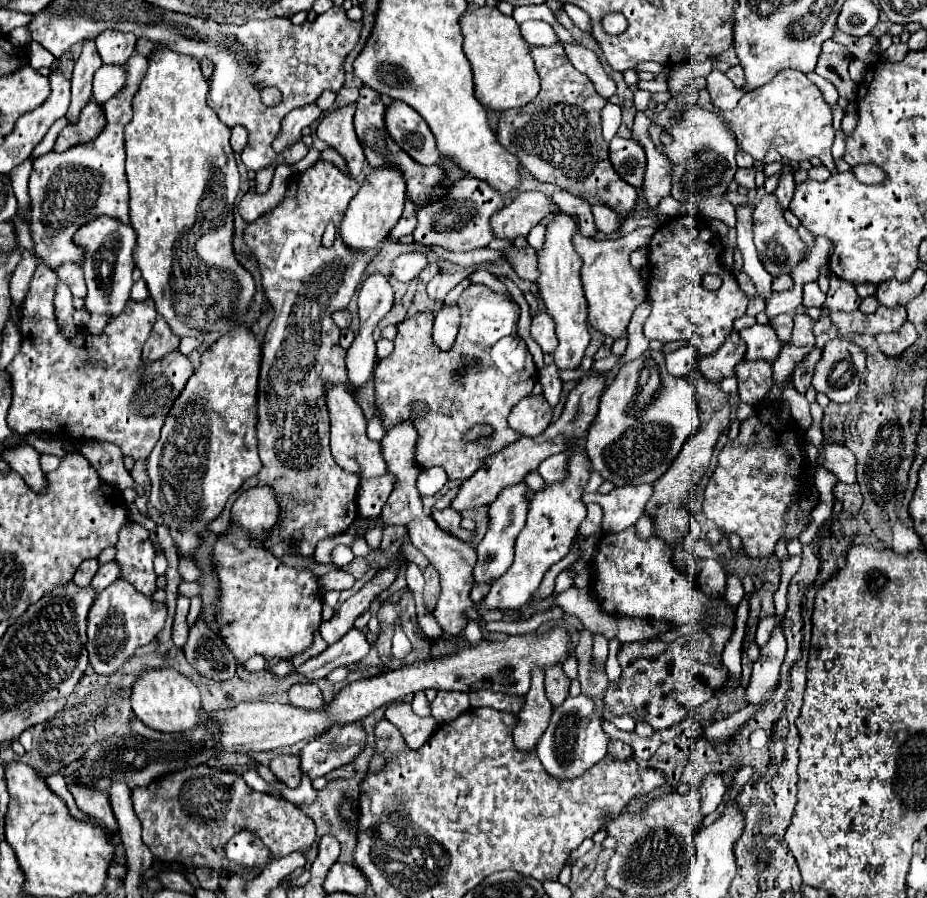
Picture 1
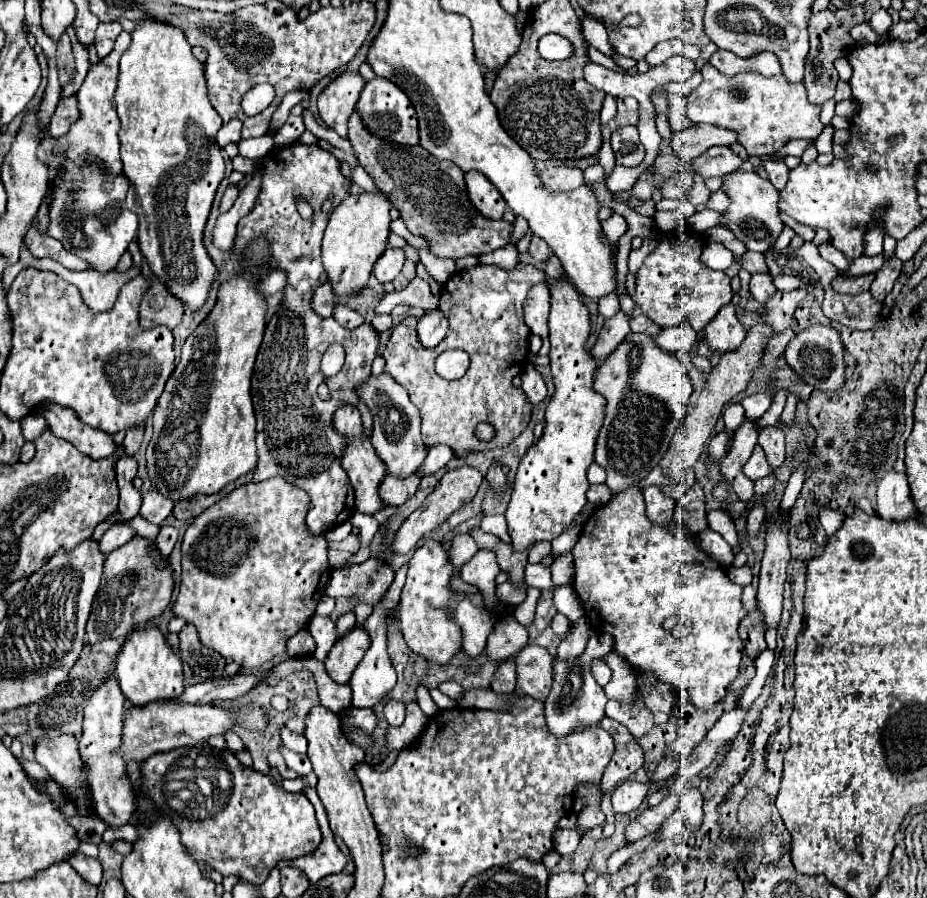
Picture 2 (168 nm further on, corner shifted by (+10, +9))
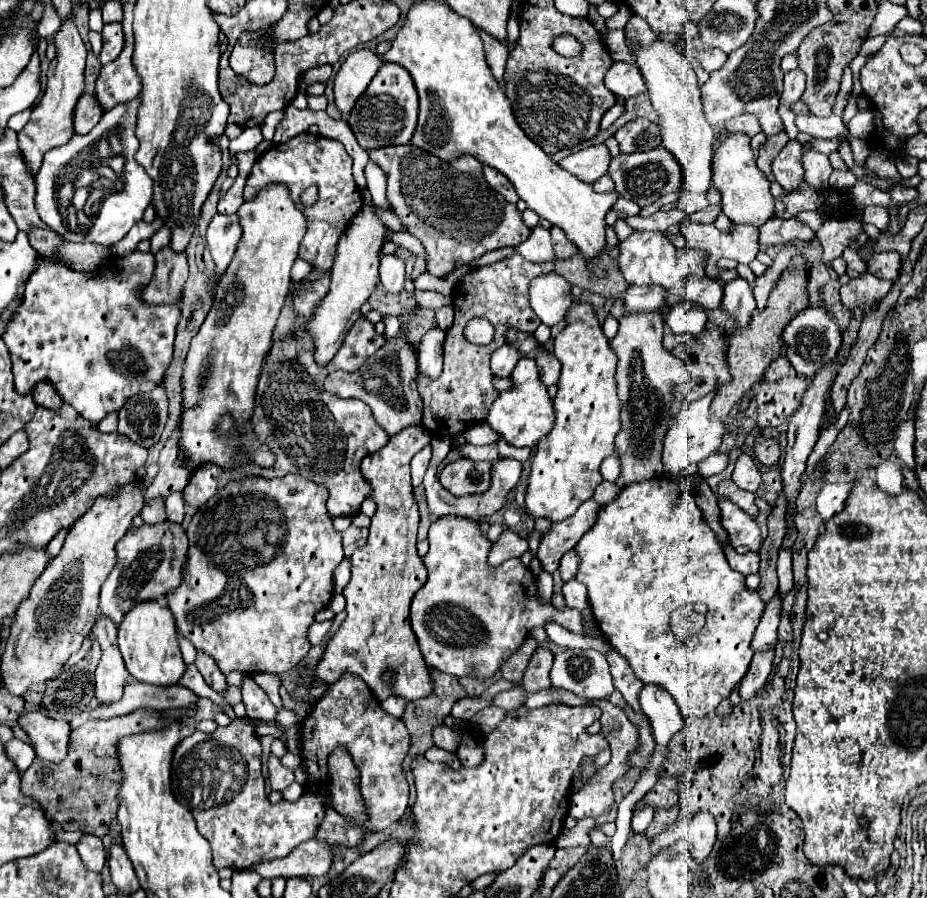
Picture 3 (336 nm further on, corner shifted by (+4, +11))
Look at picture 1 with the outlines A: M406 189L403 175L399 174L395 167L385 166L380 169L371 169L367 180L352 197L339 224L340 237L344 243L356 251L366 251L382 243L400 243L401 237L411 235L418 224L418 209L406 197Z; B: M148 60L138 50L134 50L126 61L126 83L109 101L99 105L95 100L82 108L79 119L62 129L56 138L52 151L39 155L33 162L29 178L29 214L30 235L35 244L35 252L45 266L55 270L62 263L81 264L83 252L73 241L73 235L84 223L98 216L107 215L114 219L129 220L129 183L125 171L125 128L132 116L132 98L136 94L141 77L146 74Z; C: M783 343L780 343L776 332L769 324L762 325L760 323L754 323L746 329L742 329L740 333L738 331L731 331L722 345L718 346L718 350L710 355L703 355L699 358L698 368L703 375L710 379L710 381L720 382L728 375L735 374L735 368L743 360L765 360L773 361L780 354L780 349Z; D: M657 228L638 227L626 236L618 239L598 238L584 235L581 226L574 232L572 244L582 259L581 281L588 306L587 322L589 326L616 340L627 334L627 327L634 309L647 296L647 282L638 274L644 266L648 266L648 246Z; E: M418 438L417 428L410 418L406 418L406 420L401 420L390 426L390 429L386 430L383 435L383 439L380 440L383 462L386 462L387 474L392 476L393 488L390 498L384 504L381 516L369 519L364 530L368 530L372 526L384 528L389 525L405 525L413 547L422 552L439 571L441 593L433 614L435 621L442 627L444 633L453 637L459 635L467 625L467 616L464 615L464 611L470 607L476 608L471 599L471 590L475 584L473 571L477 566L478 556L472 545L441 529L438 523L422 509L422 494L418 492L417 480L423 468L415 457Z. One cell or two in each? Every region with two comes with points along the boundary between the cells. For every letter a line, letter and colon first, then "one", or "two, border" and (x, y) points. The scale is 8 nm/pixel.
A: two, border (407, 198), (403, 203), (401, 215), (387, 234), (386, 242)
B: two, border (101, 105), (105, 123), (93, 139), (69, 146), (62, 152), (53, 150)
C: two, border (740, 333), (746, 346), (744, 351), (745, 359)
D: two, border (646, 247), (638, 247), (629, 256), (629, 262), (638, 271)
E: one

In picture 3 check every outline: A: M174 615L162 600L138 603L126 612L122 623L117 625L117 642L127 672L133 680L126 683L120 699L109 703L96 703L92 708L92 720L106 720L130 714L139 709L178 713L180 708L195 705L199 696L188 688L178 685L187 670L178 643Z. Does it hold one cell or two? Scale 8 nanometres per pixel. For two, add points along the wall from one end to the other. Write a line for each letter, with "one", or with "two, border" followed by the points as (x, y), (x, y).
A: two, border (133, 680), (152, 683), (155, 686), (171, 686), (176, 684)

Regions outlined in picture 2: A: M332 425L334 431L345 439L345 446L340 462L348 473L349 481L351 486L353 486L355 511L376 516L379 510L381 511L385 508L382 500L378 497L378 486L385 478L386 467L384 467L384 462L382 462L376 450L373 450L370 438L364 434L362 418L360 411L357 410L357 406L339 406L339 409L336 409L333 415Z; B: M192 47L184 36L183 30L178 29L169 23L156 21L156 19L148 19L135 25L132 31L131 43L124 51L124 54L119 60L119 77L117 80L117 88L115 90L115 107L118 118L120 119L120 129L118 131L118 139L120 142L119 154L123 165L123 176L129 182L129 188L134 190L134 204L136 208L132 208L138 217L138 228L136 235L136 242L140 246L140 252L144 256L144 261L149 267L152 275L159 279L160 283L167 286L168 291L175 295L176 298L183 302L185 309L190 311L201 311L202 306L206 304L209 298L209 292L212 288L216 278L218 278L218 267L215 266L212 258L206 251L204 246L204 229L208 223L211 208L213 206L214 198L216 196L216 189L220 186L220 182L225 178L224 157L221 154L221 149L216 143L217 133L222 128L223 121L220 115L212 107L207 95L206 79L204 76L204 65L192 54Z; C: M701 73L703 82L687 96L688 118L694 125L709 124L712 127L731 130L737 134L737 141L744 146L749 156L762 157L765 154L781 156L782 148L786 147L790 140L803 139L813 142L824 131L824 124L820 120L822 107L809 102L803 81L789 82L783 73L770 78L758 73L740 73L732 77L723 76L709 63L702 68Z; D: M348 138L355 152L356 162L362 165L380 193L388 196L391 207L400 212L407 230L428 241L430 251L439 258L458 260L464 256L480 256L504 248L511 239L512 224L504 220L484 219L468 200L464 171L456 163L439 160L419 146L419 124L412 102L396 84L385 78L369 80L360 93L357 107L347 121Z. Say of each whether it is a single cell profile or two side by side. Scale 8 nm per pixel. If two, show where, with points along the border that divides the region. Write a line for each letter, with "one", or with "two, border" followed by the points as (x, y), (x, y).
A: one
B: one
C: one
D: two, border (357, 107), (356, 109), (363, 124), (373, 134), (383, 139), (409, 146), (418, 145)

